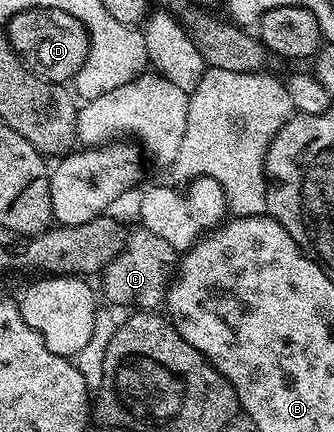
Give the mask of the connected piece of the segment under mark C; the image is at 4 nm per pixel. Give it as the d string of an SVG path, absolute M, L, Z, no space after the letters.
M142 228L130 229L125 238L125 249L100 271L100 293L103 298L105 293L106 300L117 306L133 306L129 308L140 308L145 312L156 311L165 301L165 291L169 288L178 258L178 251L155 233Z

